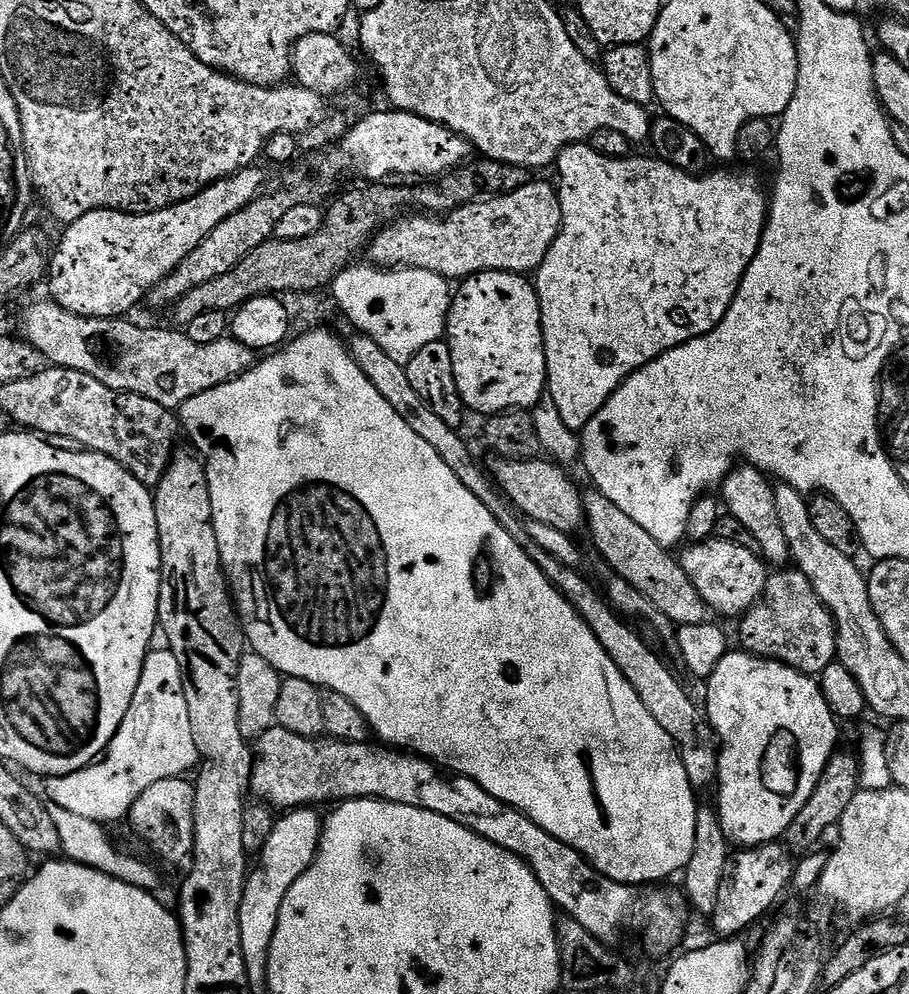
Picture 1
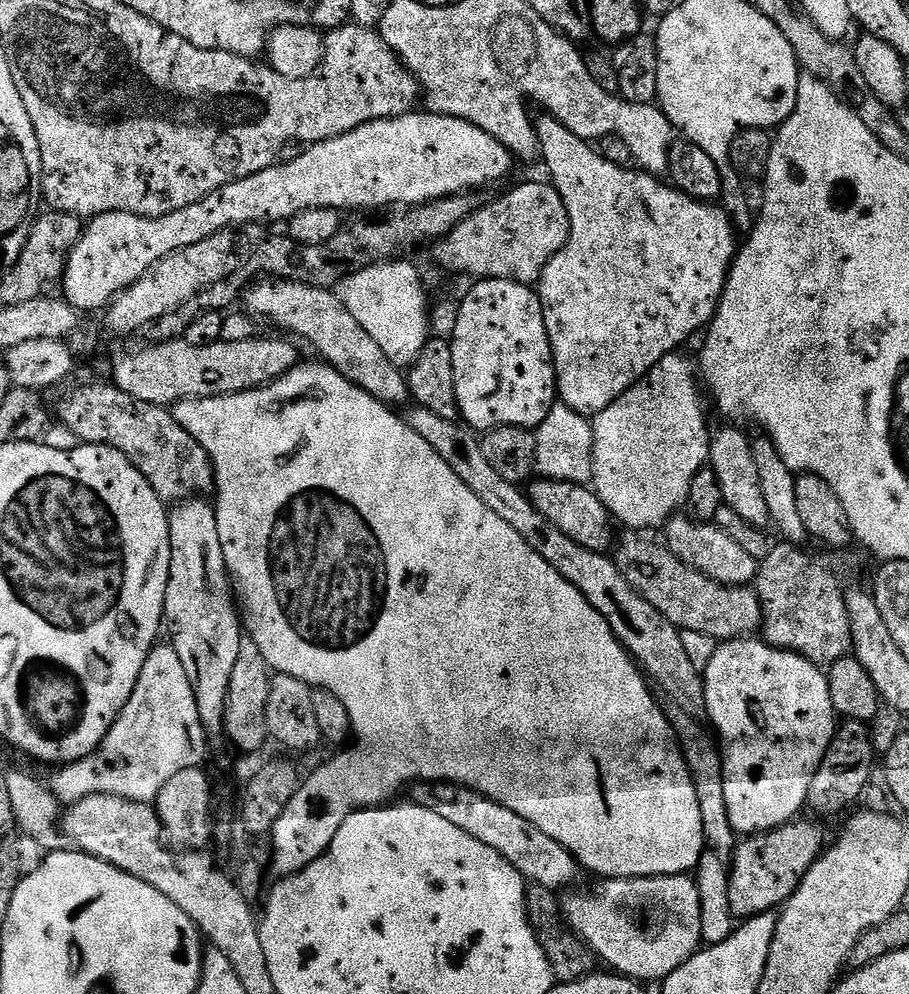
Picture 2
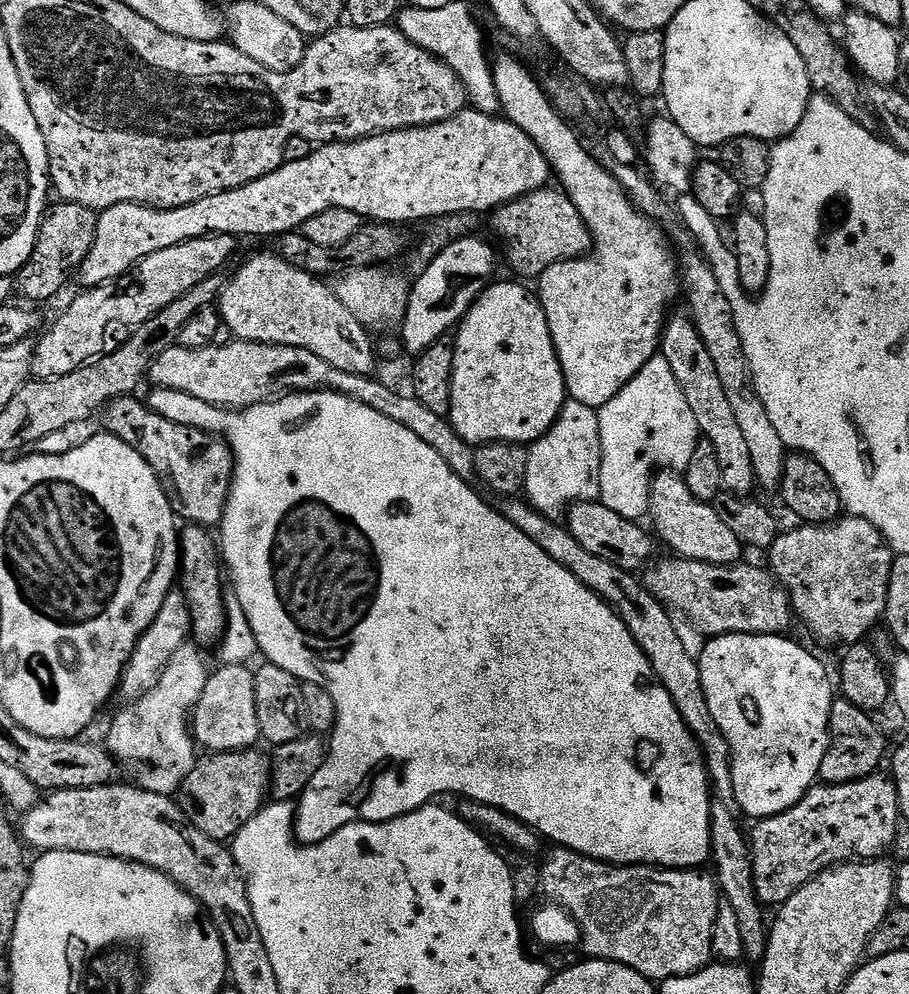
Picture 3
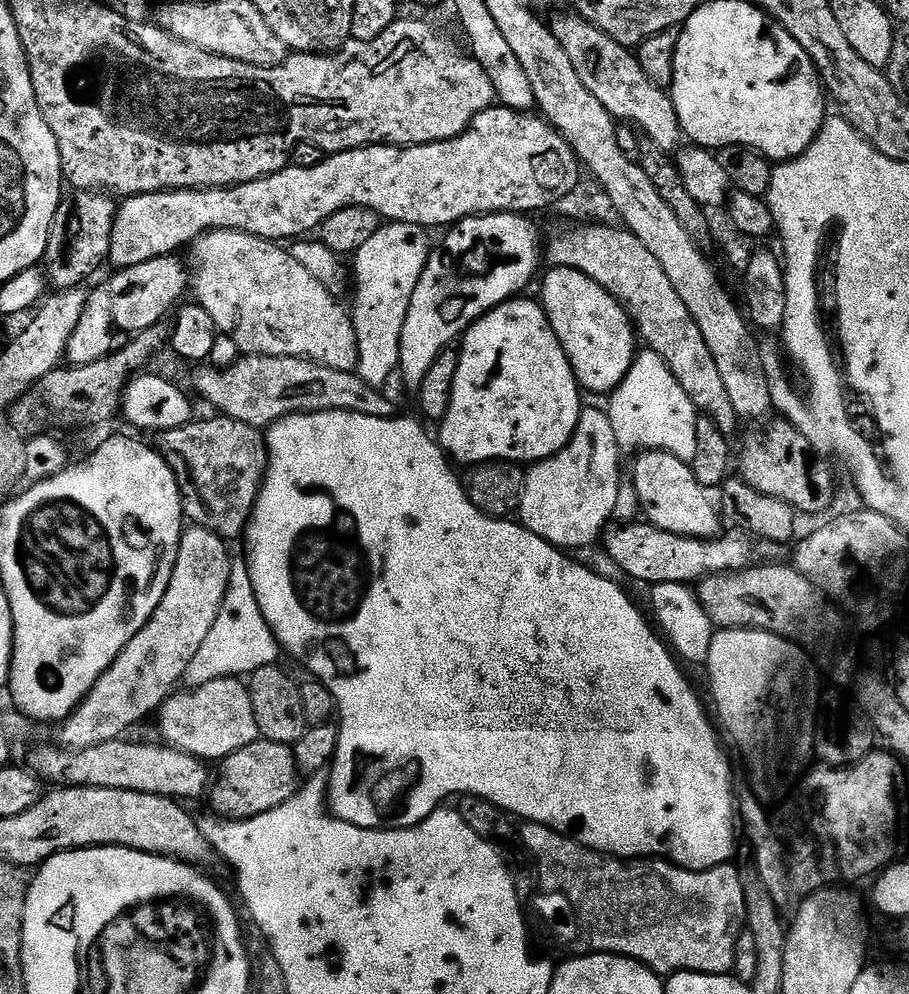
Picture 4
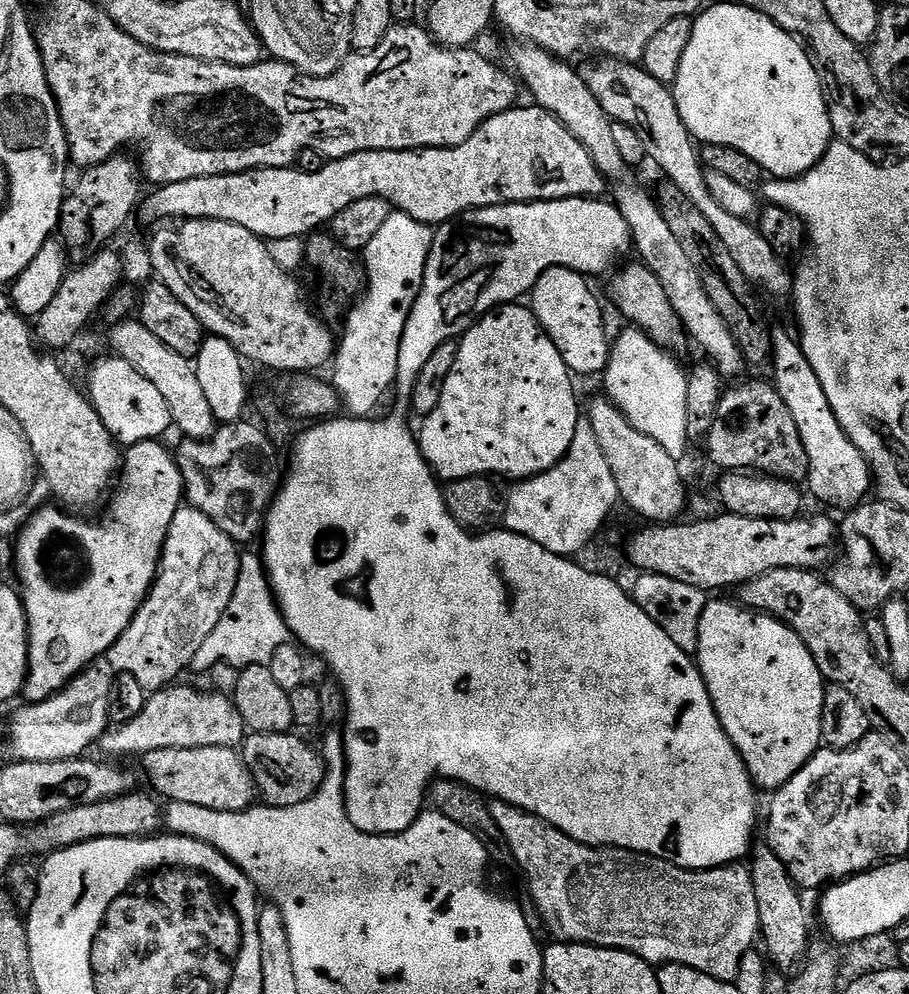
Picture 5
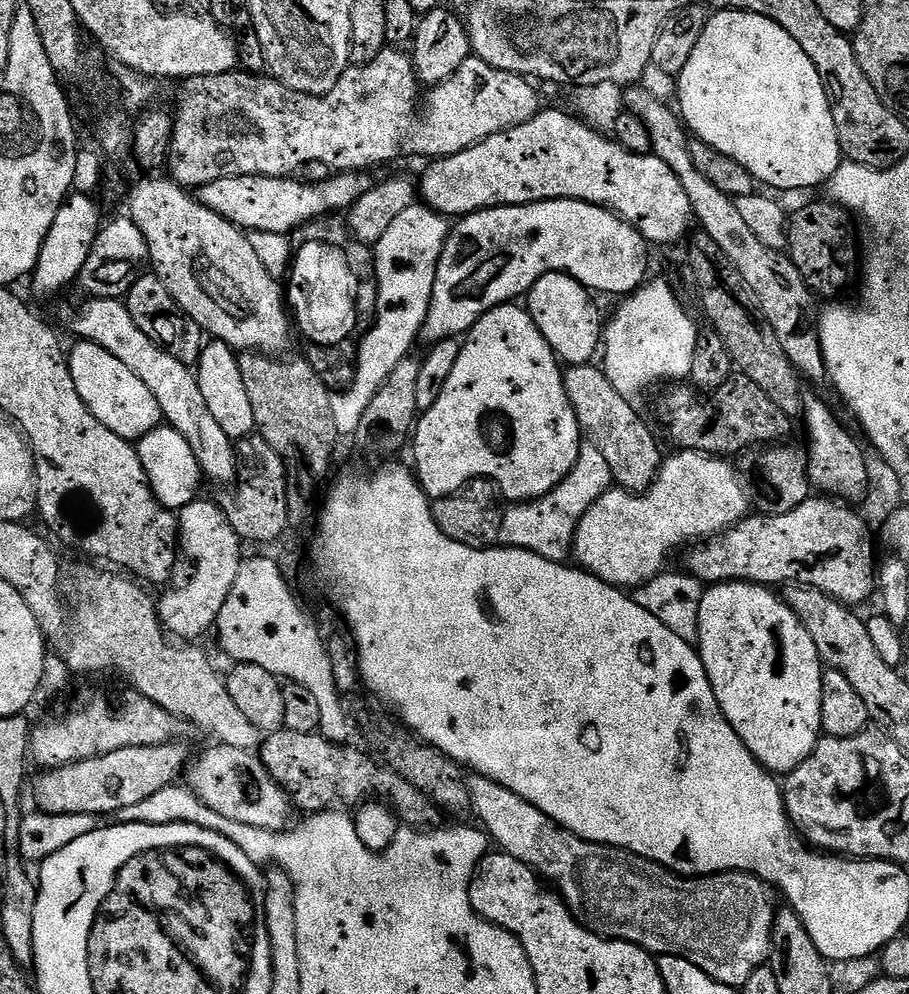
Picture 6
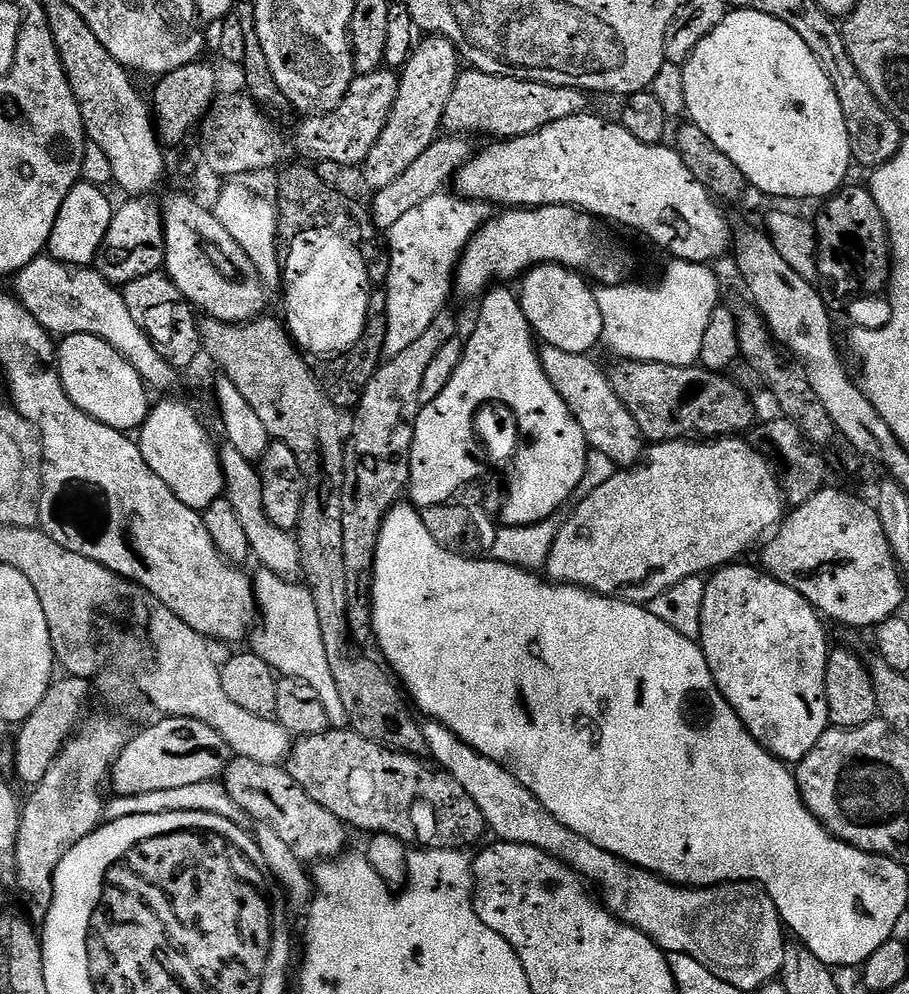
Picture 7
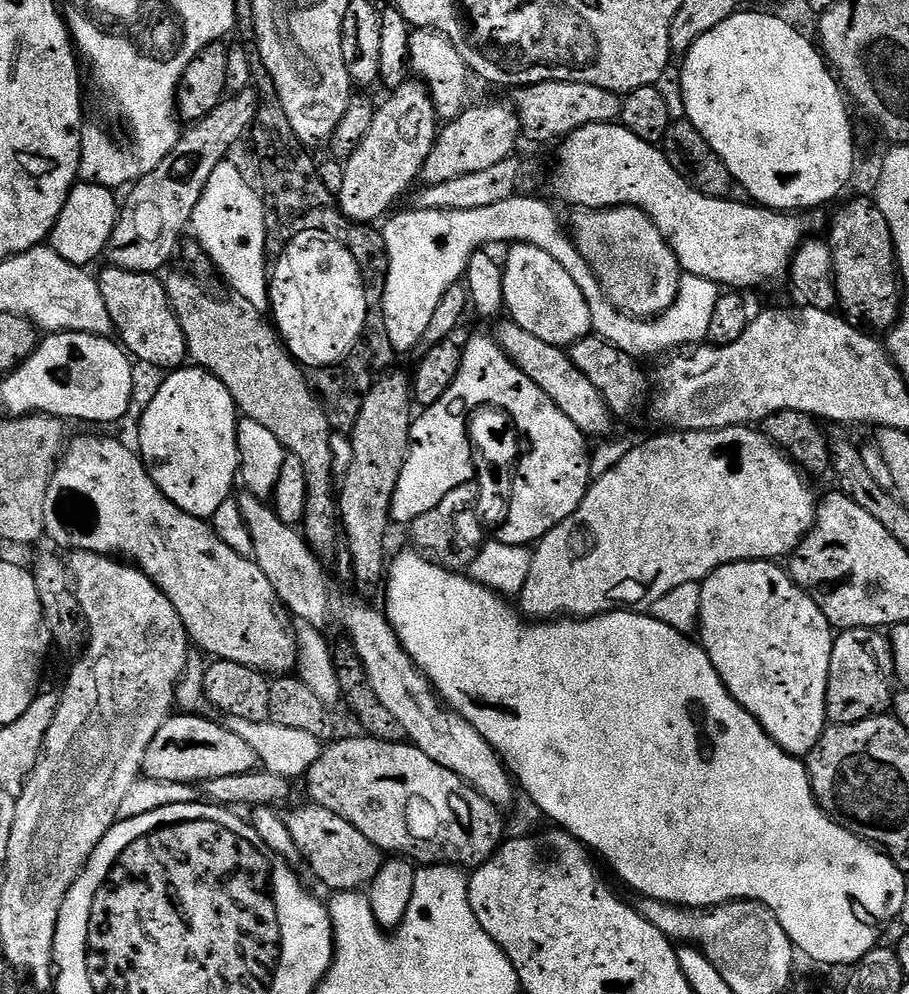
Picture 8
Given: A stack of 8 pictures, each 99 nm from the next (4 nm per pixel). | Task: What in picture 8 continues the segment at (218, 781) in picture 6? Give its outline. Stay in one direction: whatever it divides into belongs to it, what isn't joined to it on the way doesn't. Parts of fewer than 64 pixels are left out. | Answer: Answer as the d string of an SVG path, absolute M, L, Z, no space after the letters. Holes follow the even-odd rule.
M305 804L305 808L287 813L286 819L290 834L296 843L296 851L302 860L304 856L309 870L326 887L332 888L333 893L367 889L384 865L385 853L381 852L378 846L374 846L374 842L370 842L370 838L366 838L362 830L350 826L346 818L338 818L338 814L319 808L317 804Z

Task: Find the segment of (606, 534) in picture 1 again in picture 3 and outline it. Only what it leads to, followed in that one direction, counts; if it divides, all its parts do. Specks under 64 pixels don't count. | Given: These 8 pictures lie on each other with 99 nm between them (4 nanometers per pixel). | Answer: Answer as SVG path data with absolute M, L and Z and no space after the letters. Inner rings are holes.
M683 558L671 559L657 559L656 568L649 567L643 573L642 583L665 609L676 614L681 612L687 623L696 625L709 637L734 634L779 636L789 631L787 628L794 621L792 600L767 567L755 568L747 562L707 564Z

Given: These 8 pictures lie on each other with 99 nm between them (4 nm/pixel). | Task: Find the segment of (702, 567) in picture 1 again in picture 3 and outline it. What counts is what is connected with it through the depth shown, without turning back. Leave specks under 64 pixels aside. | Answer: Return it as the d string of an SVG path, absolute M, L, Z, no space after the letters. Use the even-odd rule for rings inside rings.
M660 470L652 477L651 520L655 535L659 539L661 536L676 551L673 553L677 557L707 564L739 564L743 557L740 555L746 552L745 545L734 538L734 533L723 524L722 518L718 518L715 507L709 501L690 494L690 486L686 486L679 472Z

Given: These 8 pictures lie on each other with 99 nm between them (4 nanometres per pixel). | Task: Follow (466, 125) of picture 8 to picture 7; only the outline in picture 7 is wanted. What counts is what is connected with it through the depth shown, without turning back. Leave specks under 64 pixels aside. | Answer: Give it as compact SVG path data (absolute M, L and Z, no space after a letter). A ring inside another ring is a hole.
M444 134L437 138L422 154L394 182L382 187L374 192L372 197L372 216L370 212L370 224L381 230L387 230L398 222L398 218L403 218L409 210L414 210L414 206L422 206L426 198L441 195L444 188L453 181L456 171L474 155L471 139L460 134Z

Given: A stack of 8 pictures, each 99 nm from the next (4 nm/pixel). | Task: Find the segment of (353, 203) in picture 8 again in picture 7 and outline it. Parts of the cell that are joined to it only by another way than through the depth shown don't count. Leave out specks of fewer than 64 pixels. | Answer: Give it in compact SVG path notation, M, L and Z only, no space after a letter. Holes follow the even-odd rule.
M428 34L423 38L425 40L421 43L419 41L415 45L407 61L401 67L391 112L377 142L371 148L370 154L362 165L364 182L374 192L388 186L390 182L394 182L398 175L402 174L415 159L420 158L433 141L438 138L443 125L445 108L452 96L453 86L460 73L460 66L458 66L460 55L446 37L439 34Z

